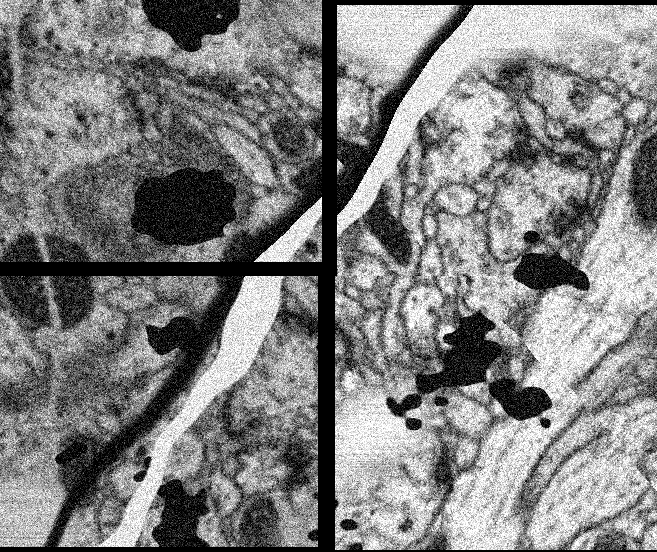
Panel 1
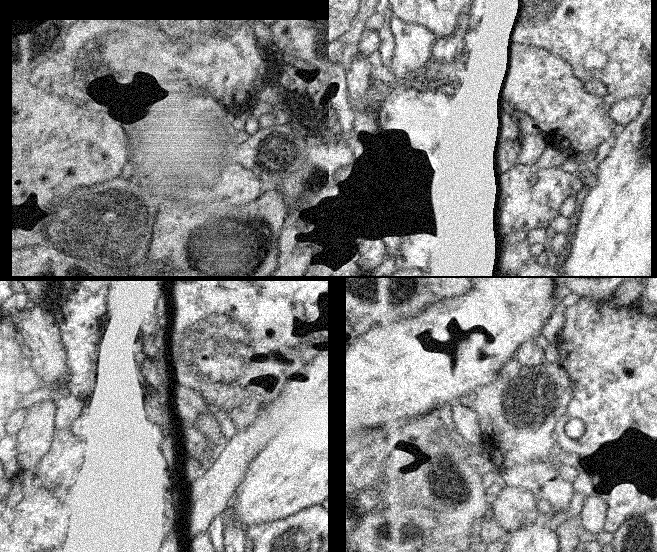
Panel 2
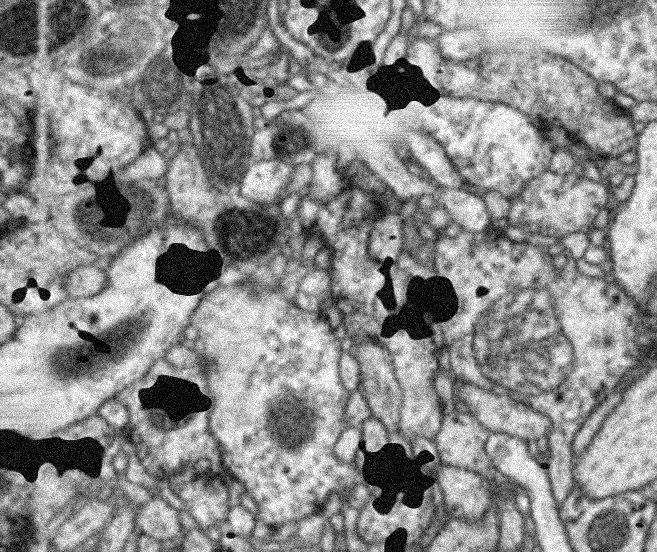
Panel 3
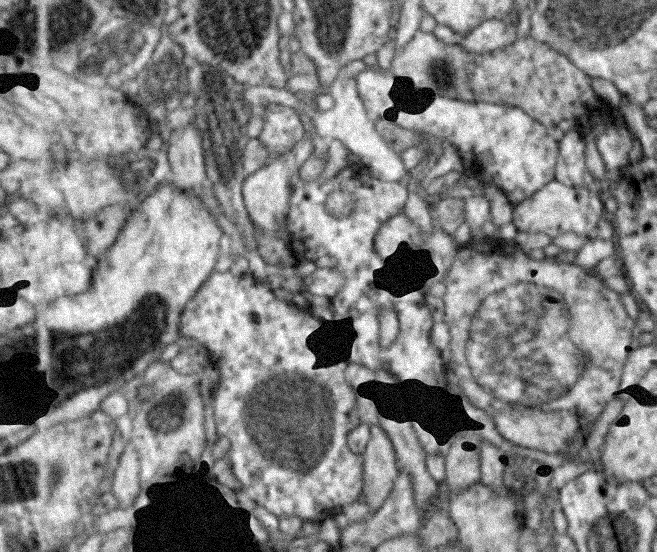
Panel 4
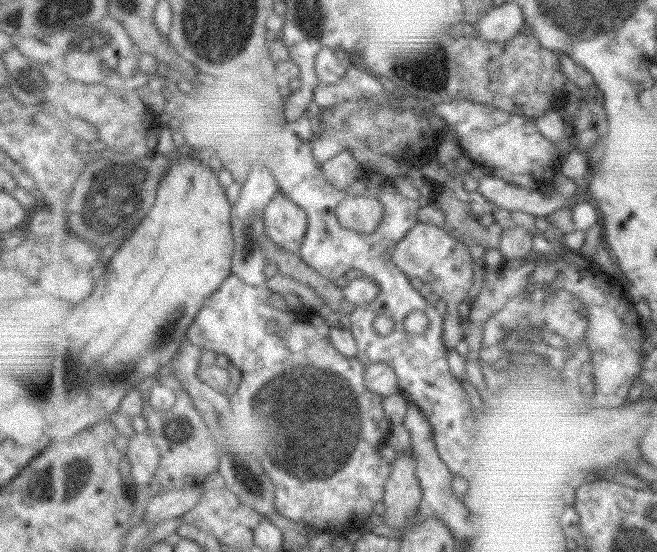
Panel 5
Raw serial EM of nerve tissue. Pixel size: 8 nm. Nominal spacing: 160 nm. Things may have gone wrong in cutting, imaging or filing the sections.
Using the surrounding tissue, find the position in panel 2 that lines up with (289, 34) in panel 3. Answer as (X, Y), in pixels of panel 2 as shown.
(282, 50)

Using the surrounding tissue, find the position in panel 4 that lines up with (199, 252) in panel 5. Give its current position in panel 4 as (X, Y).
(184, 245)

